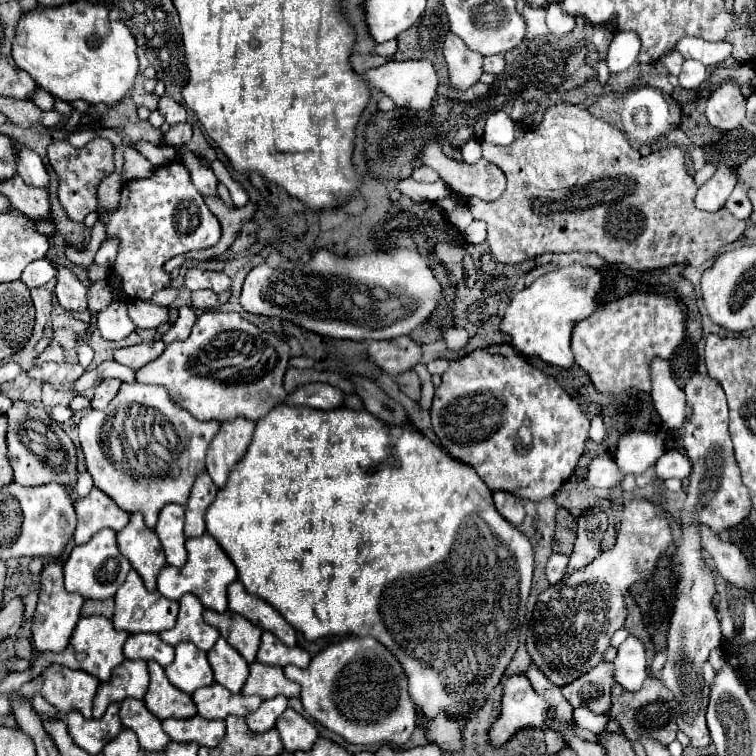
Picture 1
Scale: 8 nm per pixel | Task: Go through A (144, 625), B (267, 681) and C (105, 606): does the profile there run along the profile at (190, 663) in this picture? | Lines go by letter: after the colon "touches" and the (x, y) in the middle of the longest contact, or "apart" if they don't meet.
A: apart
B: apart
C: apart

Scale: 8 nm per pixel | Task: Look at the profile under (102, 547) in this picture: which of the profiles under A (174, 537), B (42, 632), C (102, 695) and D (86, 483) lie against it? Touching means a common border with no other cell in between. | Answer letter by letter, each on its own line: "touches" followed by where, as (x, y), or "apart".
A: apart
B: touches (64, 584)
C: apart
D: apart

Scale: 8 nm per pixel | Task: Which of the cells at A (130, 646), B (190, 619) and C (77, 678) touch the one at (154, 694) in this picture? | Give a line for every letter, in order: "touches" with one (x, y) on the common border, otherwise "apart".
A: touches (156, 662)
B: apart
C: apart

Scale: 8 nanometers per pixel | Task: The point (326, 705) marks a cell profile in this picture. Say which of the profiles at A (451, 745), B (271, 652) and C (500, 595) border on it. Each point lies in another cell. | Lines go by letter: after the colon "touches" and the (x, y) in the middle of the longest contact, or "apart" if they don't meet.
A: touches (417, 719)
B: touches (298, 666)
C: touches (394, 657)

